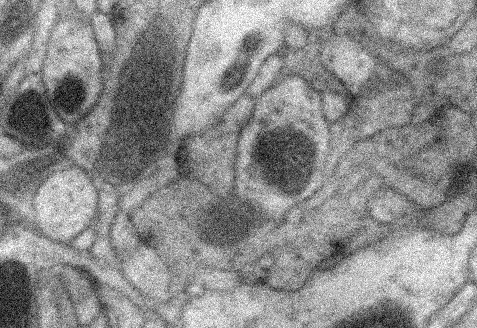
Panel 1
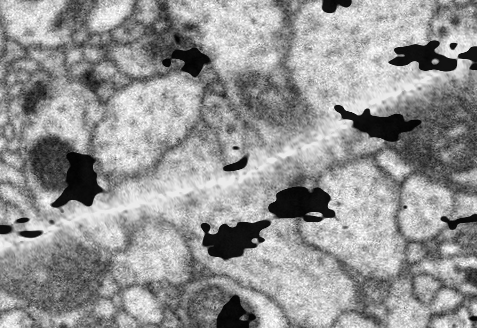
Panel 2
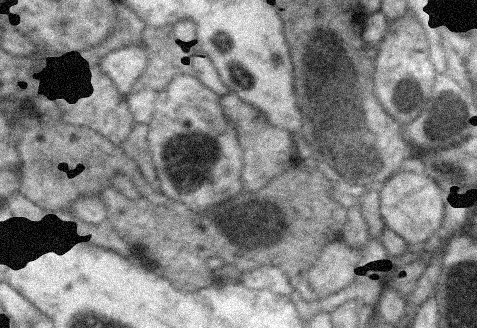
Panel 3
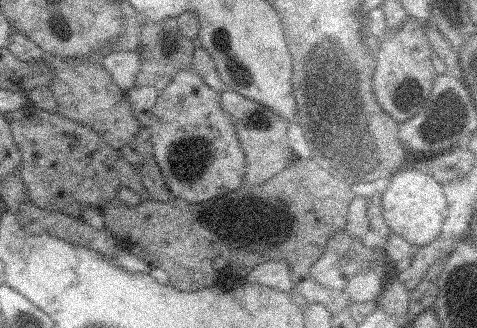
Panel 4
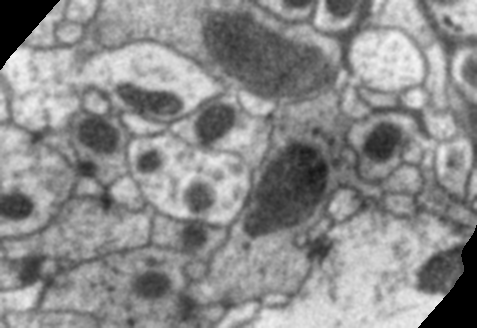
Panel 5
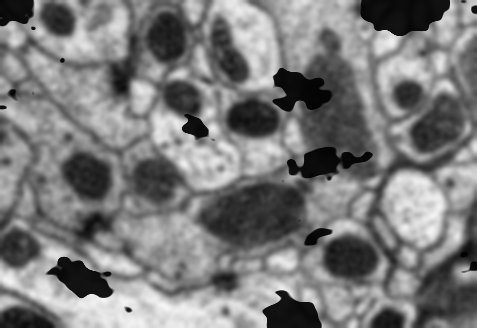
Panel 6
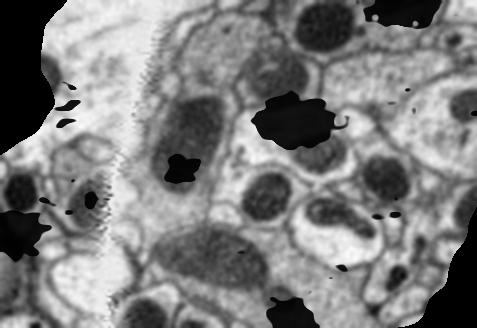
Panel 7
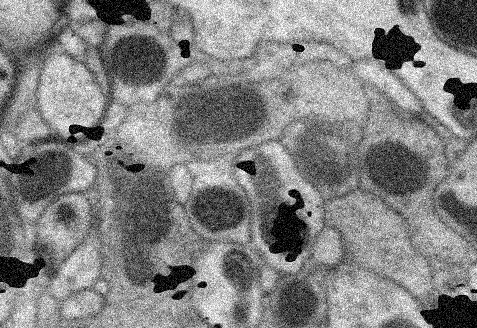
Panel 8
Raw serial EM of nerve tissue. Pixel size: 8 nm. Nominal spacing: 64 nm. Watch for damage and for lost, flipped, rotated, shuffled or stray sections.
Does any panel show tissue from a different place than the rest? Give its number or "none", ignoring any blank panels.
2

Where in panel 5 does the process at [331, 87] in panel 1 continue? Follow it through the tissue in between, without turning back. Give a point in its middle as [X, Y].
[100, 141]

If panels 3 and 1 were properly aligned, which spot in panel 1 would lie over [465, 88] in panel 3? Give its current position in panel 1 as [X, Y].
[11, 88]

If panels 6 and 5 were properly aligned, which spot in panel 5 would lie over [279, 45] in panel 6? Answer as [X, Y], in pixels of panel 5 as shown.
[176, 55]

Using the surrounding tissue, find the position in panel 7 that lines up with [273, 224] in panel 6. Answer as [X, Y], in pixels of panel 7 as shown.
[171, 146]

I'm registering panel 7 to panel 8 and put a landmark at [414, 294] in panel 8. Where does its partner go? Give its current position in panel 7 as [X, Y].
[442, 74]

